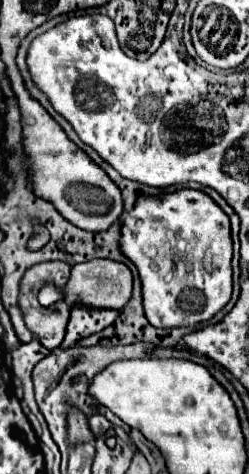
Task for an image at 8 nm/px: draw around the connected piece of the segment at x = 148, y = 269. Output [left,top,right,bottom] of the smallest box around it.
[120,188,230,328]

